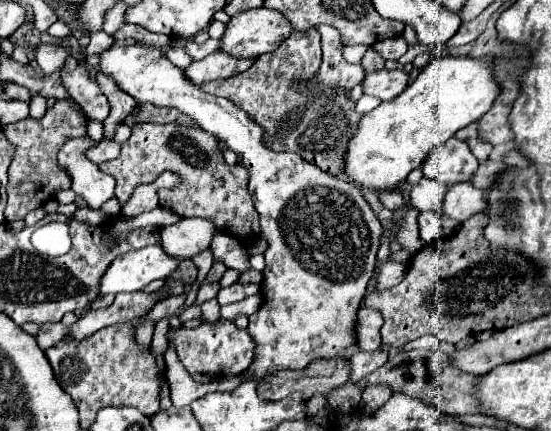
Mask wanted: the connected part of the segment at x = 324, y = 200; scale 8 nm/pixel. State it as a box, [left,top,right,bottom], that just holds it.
[100,46,382,380]

